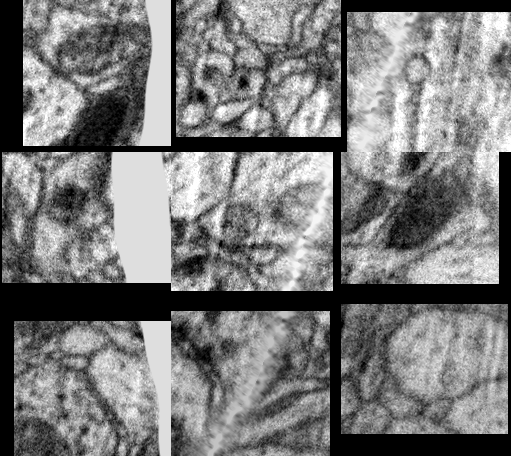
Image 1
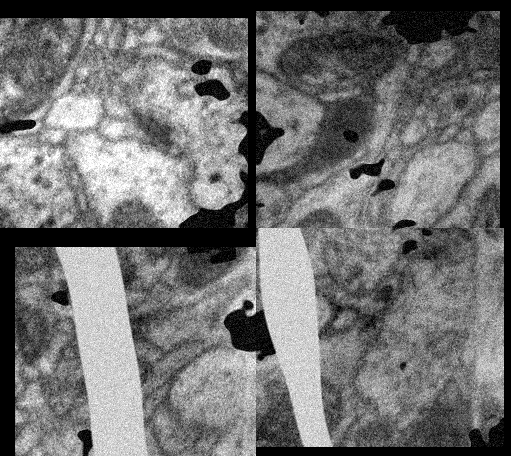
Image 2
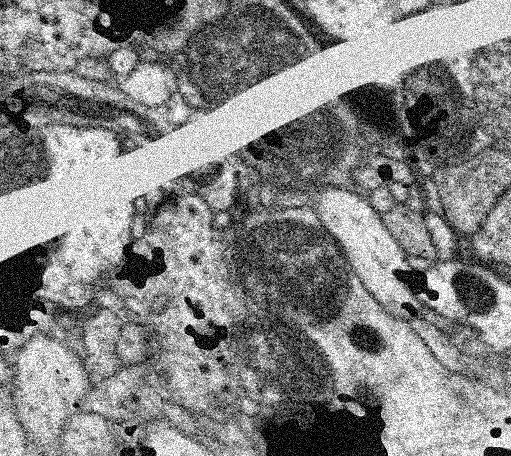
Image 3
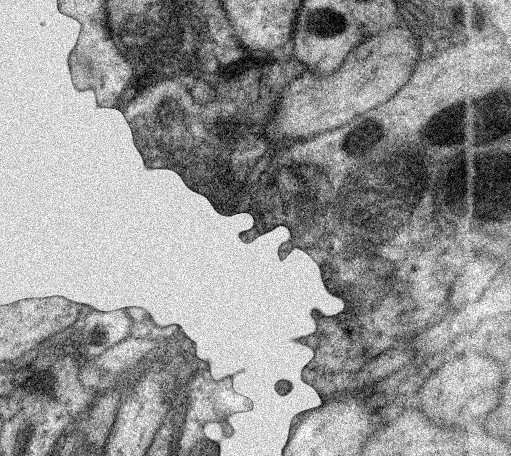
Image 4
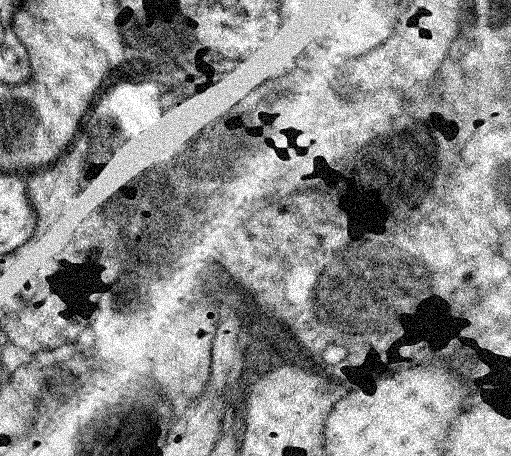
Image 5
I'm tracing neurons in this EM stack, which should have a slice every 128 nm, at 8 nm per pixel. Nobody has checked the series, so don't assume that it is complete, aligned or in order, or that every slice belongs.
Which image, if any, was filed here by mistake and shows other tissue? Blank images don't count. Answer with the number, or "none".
none

